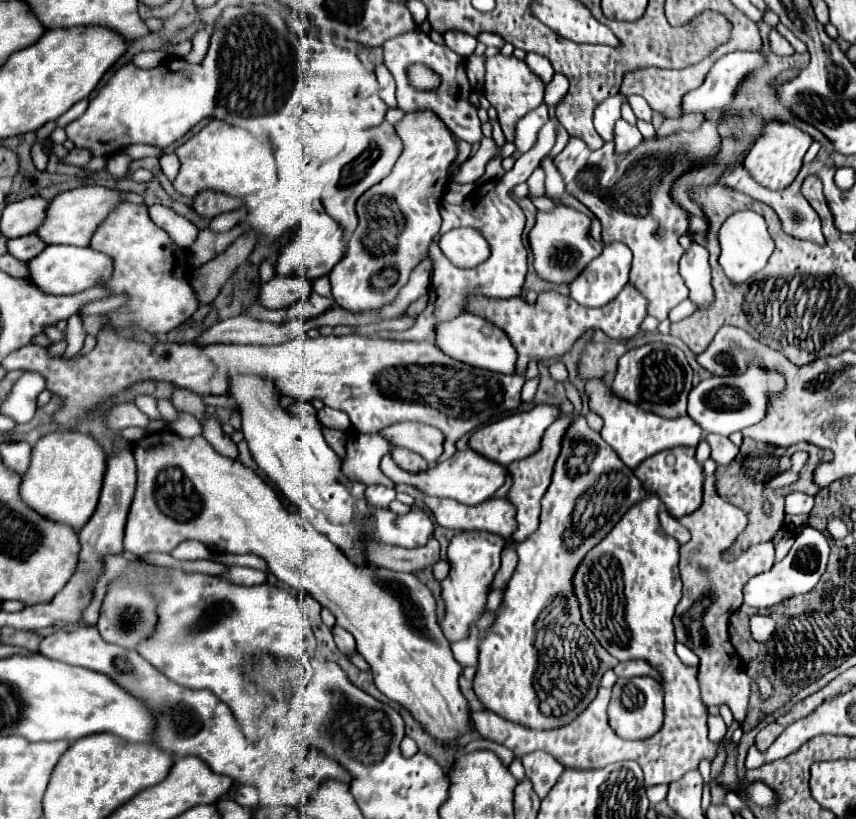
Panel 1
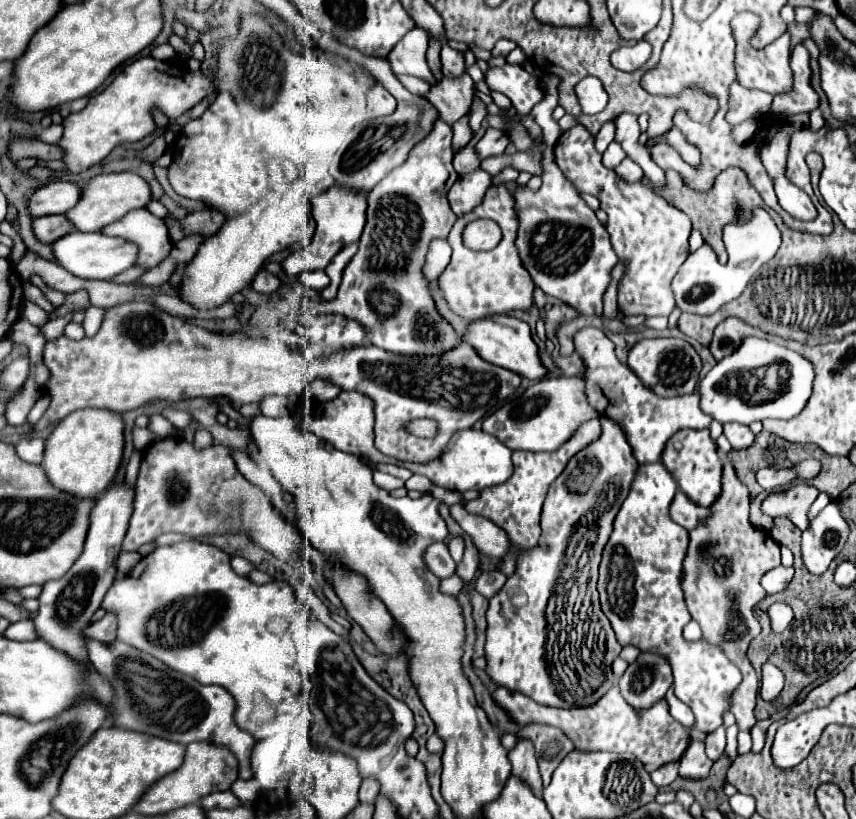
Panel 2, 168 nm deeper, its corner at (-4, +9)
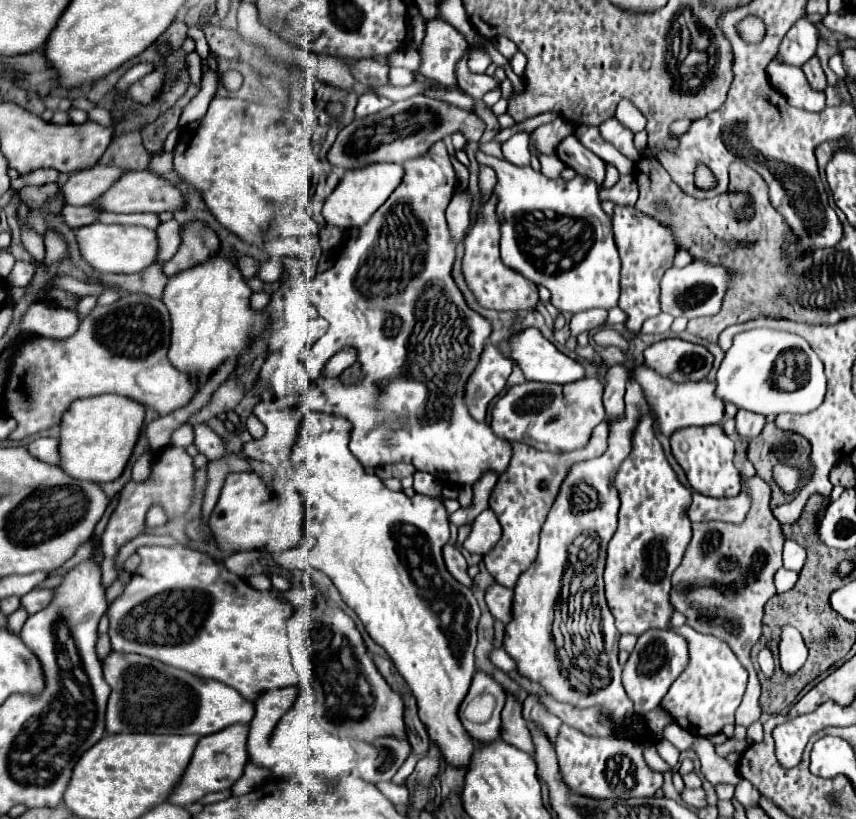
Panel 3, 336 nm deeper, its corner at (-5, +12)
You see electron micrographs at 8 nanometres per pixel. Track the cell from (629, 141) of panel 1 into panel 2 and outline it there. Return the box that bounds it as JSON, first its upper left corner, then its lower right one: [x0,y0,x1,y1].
[602,143,626,169]

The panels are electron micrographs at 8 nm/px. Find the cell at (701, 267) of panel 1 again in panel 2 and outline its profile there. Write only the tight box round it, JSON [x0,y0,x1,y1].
[672,209,780,315]

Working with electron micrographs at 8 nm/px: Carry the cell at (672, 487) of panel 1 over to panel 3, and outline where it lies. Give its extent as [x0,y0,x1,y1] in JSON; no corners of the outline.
[671,426,741,498]

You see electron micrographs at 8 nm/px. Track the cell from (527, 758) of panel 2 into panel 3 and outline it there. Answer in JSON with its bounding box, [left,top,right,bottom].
[501,696,535,756]

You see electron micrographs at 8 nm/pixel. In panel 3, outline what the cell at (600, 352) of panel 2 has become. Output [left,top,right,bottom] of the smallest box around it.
[629,366,723,436]

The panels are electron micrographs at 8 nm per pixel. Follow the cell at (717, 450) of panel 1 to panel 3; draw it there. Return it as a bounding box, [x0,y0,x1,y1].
[735,410,765,438]

